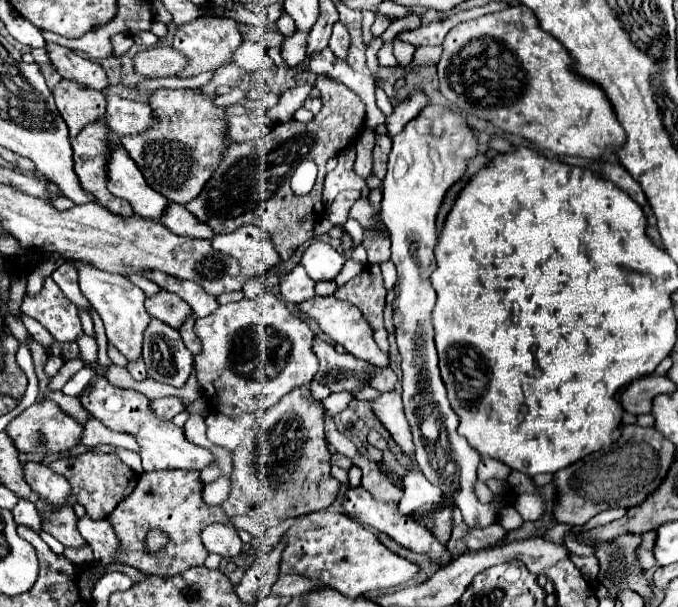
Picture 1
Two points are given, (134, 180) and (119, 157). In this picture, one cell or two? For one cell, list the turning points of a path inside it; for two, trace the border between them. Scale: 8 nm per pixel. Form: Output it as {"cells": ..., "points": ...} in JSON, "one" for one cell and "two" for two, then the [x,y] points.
{"cells":"one","points":[[122,173]]}

